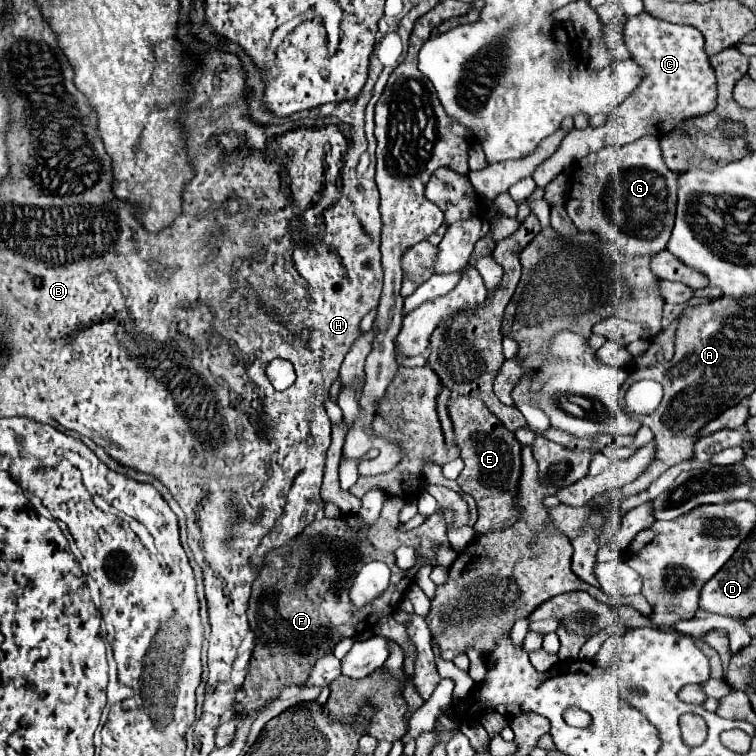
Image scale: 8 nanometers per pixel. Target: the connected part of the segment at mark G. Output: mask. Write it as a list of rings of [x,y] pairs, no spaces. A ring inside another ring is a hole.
[[[655,135],[621,147],[607,145],[597,153],[589,153],[575,163],[573,173],[577,183],[571,183],[565,207],[571,221],[583,233],[595,233],[601,239],[607,237],[607,241],[629,257],[655,255],[667,247],[675,221],[679,175],[665,167]],[[605,201],[615,201],[615,205],[605,207]]]

